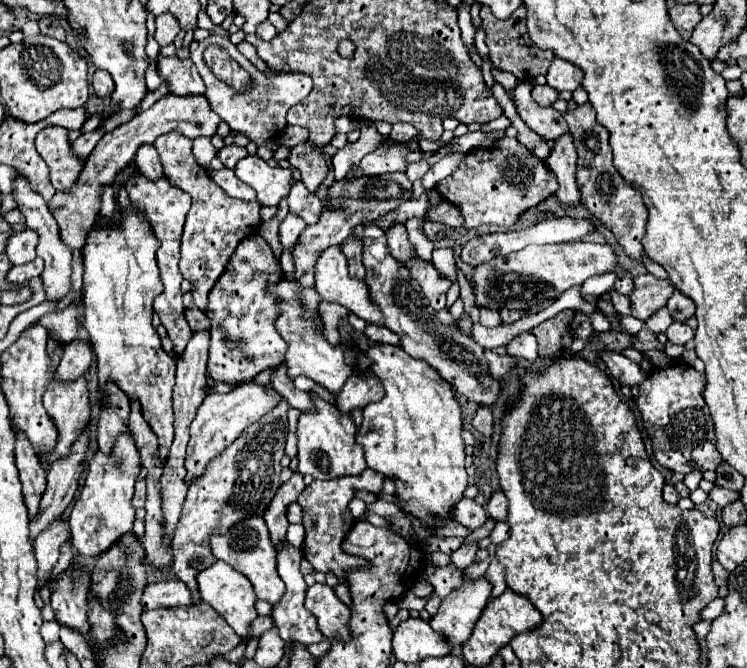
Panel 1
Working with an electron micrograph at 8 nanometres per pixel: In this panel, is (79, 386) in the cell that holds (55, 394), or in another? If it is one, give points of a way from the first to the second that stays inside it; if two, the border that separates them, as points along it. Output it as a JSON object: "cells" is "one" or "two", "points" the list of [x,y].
{"cells":"one","points":[[69,394]]}

